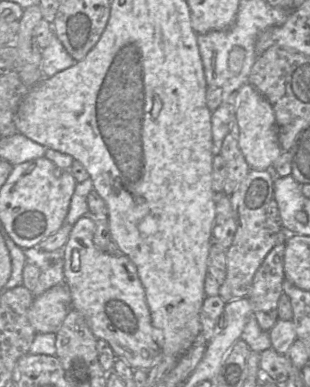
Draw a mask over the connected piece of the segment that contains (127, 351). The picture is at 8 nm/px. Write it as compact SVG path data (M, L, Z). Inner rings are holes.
M90 215L79 218L73 225L64 251L64 282L68 285L73 309L85 317L89 327L98 339L109 343L117 356L133 369L149 370L162 360L163 332L152 325L145 289L135 264L126 255L112 256L100 250L94 243L95 221Z

